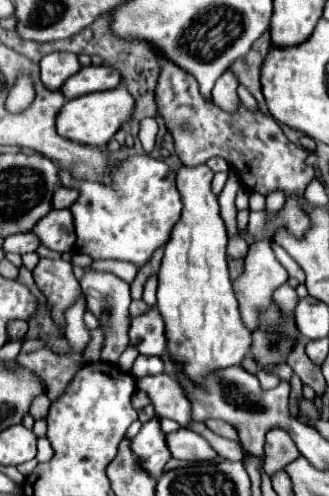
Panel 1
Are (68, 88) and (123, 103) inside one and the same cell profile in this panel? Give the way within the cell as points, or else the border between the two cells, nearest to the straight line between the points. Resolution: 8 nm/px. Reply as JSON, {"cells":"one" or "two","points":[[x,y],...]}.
{"cells":"two","points":[[68,100],[76,99],[77,97],[88,95],[89,93],[113,90],[121,84]]}

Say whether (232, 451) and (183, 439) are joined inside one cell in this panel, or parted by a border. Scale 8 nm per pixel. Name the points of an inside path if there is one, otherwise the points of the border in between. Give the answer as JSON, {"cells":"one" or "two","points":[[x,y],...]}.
{"cells":"two","points":[[188,428],[198,433],[198,435],[202,435],[218,453],[219,459]]}

